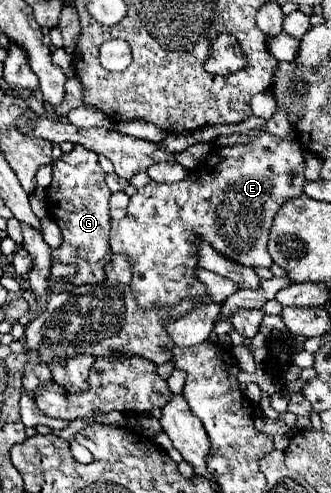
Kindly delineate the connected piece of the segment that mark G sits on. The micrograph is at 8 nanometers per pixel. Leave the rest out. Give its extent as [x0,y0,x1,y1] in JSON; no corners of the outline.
[45,145,113,287]

